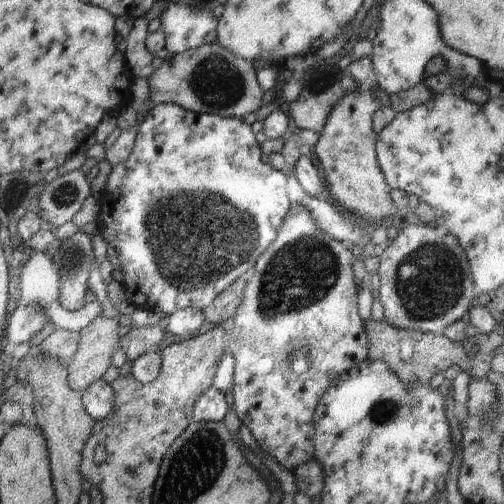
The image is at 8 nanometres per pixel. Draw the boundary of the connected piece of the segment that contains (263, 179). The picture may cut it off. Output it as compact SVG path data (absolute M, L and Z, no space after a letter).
M176 103L159 104L141 122L132 156L124 164L113 166L104 190L108 194L112 194L108 198L112 202L112 207L110 212L104 213L106 216L104 228L99 230L99 233L108 243L111 252L110 261L115 266L116 279L130 288L131 299L136 303L136 307L170 314L170 316L188 309L198 310L202 313L234 280L240 279L240 276L244 276L250 268L254 268L260 254L276 240L277 231L282 228L292 203L288 199L287 178L287 175L272 168L263 158L251 126L246 124L242 118L197 113Z

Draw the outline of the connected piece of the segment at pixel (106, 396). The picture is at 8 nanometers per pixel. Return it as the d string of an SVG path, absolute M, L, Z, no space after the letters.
M98 380L83 391L83 400L88 412L97 420L106 420L116 408L116 393L113 384L108 380Z

